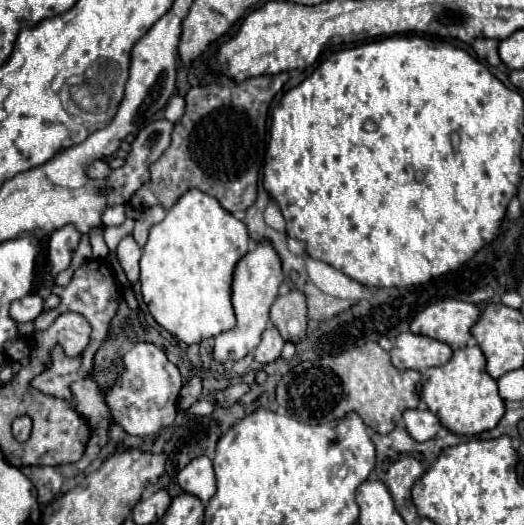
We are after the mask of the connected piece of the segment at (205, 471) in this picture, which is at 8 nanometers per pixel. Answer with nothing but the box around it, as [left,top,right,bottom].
[178,455,216,503]

